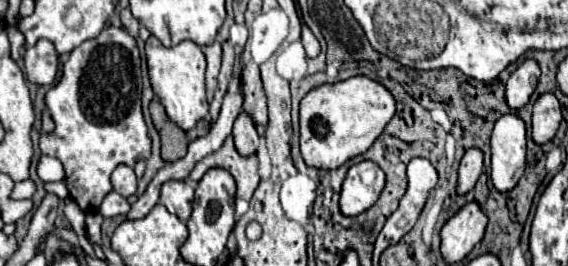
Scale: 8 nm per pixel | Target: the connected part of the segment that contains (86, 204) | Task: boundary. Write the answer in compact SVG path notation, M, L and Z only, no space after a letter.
M107 24L95 40L85 40L77 46L63 64L61 80L45 94L47 110L55 122L55 130L41 134L39 148L47 156L55 156L65 168L65 186L69 196L83 212L95 212L103 198L111 192L109 176L119 166L135 166L137 160L151 156L151 138L141 112L141 58L137 42L125 28Z

